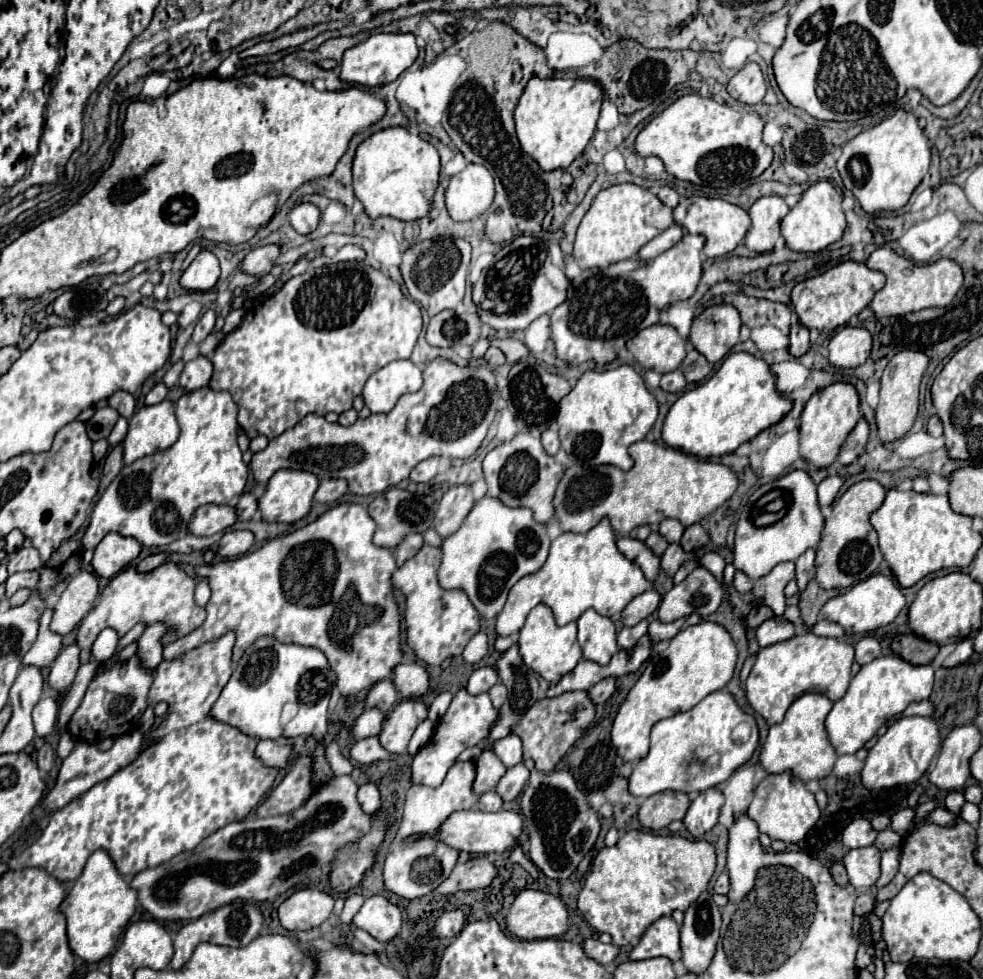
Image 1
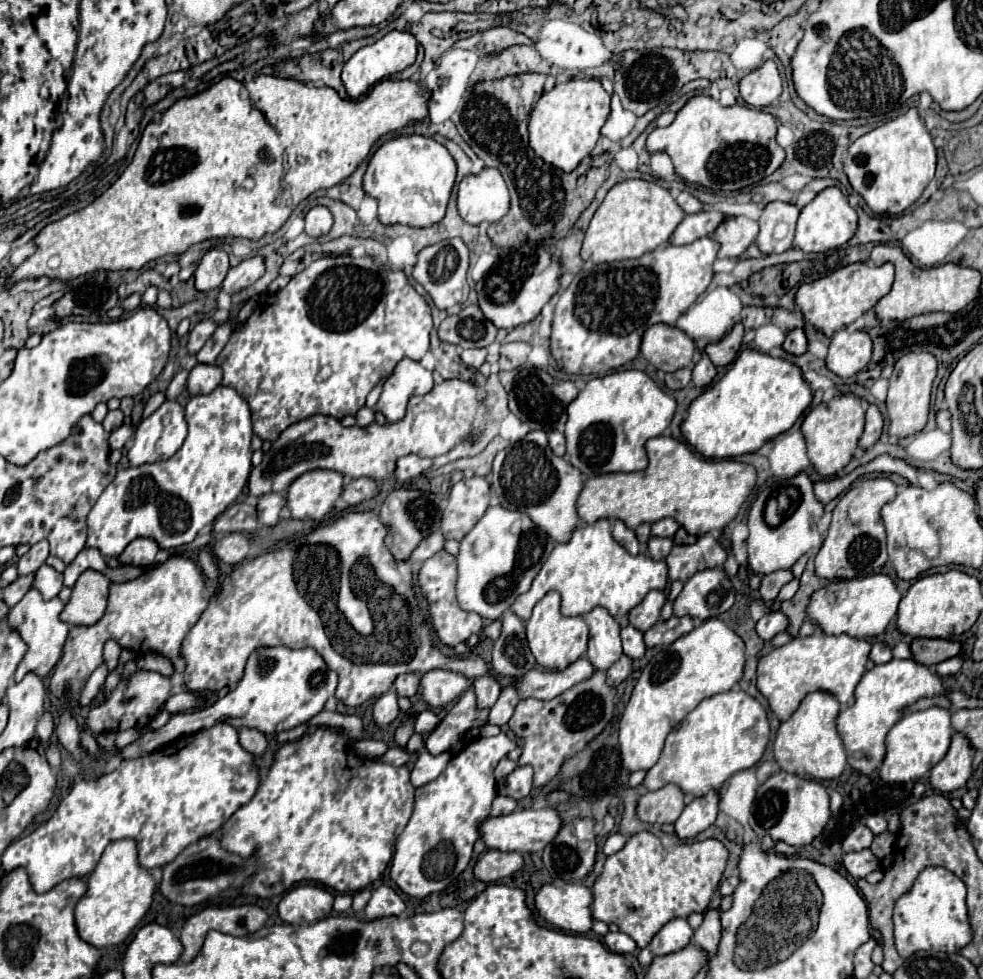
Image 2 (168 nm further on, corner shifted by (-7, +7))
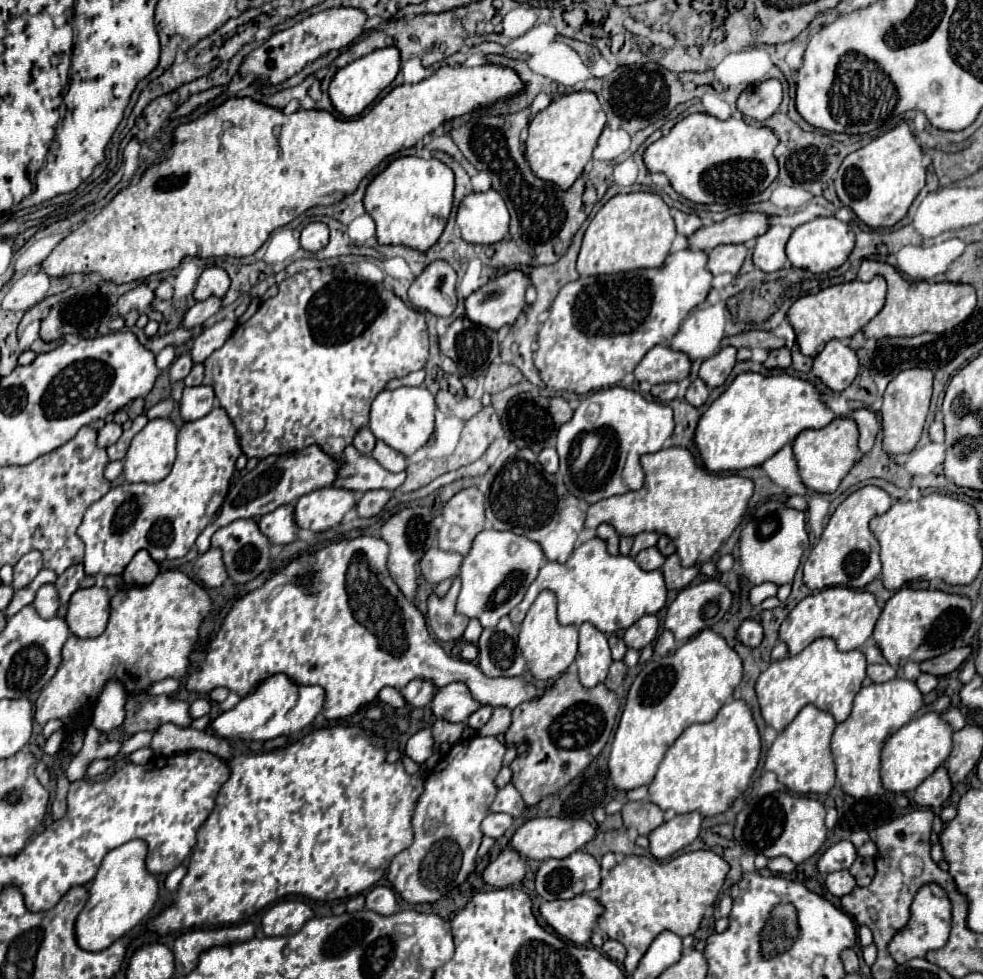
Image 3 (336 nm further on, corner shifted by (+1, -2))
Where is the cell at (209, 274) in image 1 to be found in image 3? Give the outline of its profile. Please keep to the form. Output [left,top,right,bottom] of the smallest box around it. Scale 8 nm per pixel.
[194,268,230,300]

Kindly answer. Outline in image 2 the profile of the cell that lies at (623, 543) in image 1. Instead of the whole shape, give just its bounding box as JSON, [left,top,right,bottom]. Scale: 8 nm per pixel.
[612,521,640,555]

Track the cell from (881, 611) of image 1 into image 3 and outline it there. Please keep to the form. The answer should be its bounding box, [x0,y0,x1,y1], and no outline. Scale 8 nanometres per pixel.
[780,586,882,656]

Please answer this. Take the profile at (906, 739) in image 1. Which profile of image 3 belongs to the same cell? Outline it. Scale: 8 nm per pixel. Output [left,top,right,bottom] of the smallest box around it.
[882,712,952,794]

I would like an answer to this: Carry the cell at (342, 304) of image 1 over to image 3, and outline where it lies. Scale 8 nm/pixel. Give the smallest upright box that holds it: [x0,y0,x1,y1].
[204,272,428,460]

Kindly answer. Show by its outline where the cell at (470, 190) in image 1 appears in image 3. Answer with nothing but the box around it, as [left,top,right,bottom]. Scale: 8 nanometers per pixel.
[456,190,510,244]

